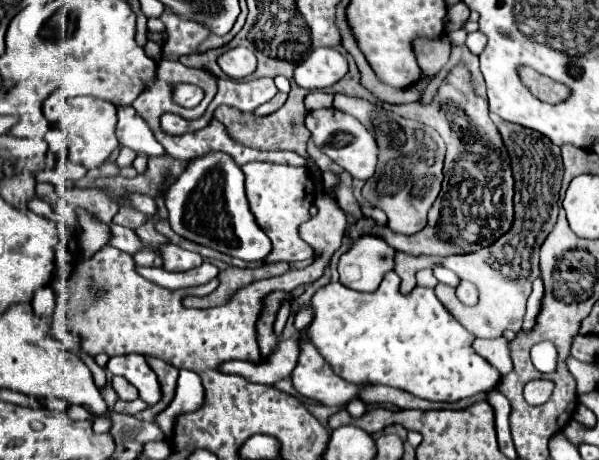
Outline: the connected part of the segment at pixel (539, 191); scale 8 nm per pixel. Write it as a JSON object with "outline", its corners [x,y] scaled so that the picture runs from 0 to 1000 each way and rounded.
{"outline":[[[818,250],[828,276],[838,289],[841,315],[855,346],[858,376],[858,480],[848,507],[831,515],[821,533],[781,550],[781,554],[755,554],[731,559],[731,576],[755,585],[768,607],[788,611],[801,633],[801,654],[791,667],[773,663],[765,654],[758,624],[731,615],[725,624],[735,659],[755,680],[758,691],[795,733],[835,733],[845,715],[868,720],[871,689],[878,676],[878,650],[888,633],[888,607],[902,598],[898,585],[898,541],[905,524],[915,515],[928,485],[932,467],[932,415],[938,398],[938,341],[935,320],[928,320],[918,302],[902,293],[898,285],[875,280],[868,272],[838,263],[831,250]]]}

